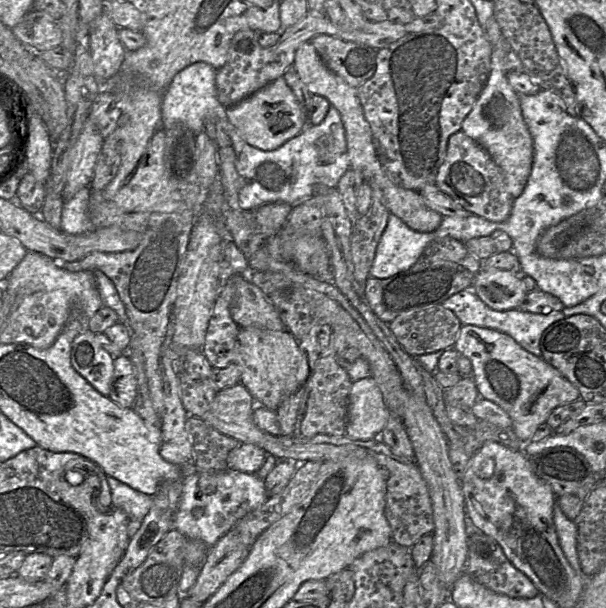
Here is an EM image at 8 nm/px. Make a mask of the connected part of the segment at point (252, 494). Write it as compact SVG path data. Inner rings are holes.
M230 469L224 470L224 471L219 472L219 473L204 473L204 474L211 474L210 481L216 481L216 491L214 493L210 494L210 495L202 494L201 491L199 490L199 486L198 486L198 481L199 481L199 474L198 473L190 474L189 476L185 477L183 490L182 490L182 495L181 495L178 511L177 511L175 519L174 519L174 523L173 523L173 528L172 529L178 530L182 534L184 534L186 537L188 537L190 540L197 540L197 541L202 542L208 549L210 549L225 534L227 534L237 524L237 522L240 519L242 519L247 514L251 513L252 511L254 511L254 510L258 509L260 506L262 506L267 501L267 499L269 498L269 495L268 495L268 493L266 491L266 488L265 488L264 479L259 478L255 474L243 473L243 472L240 472L240 471L237 471L237 470L230 470ZM196 509L203 509L204 510L204 514L201 517L195 517L194 511Z

